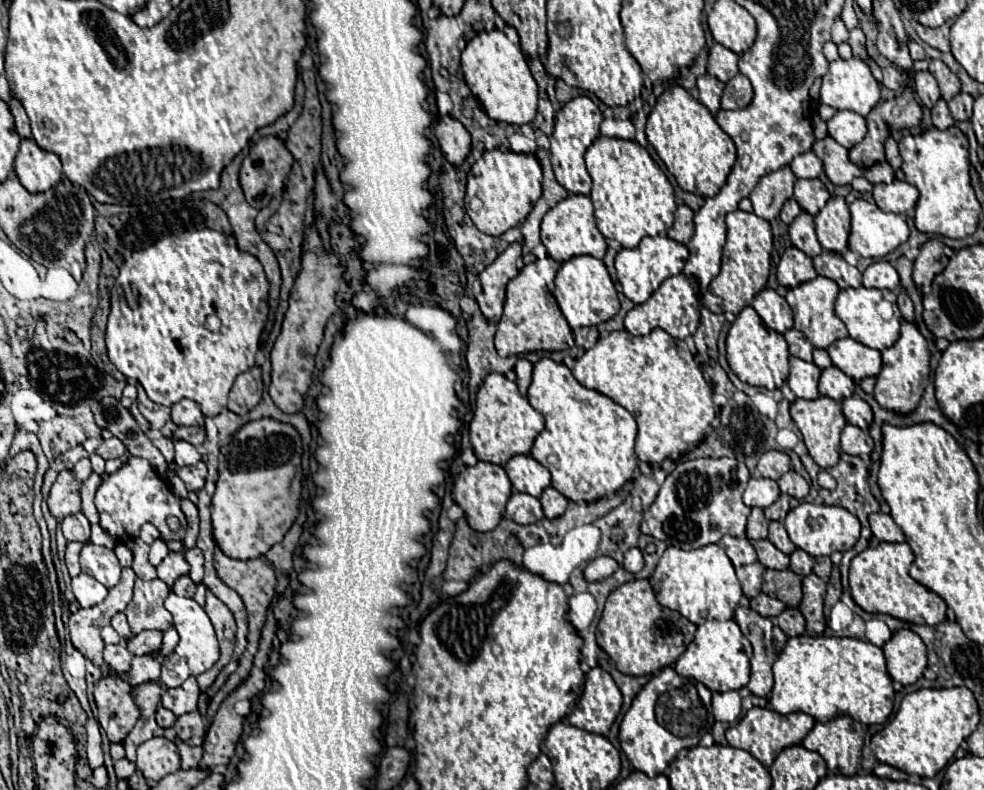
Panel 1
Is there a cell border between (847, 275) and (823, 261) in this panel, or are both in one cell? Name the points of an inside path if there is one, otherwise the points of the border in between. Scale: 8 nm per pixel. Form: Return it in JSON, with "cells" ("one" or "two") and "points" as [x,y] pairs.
{"cells":"one","points":[[843,266]]}

